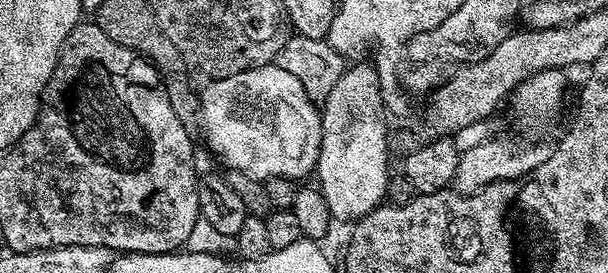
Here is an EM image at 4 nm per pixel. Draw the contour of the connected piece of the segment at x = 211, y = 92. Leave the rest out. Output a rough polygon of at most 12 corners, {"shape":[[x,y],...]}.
{"shape":[[275,63],[210,81],[207,144],[232,172],[316,171],[320,109]]}

